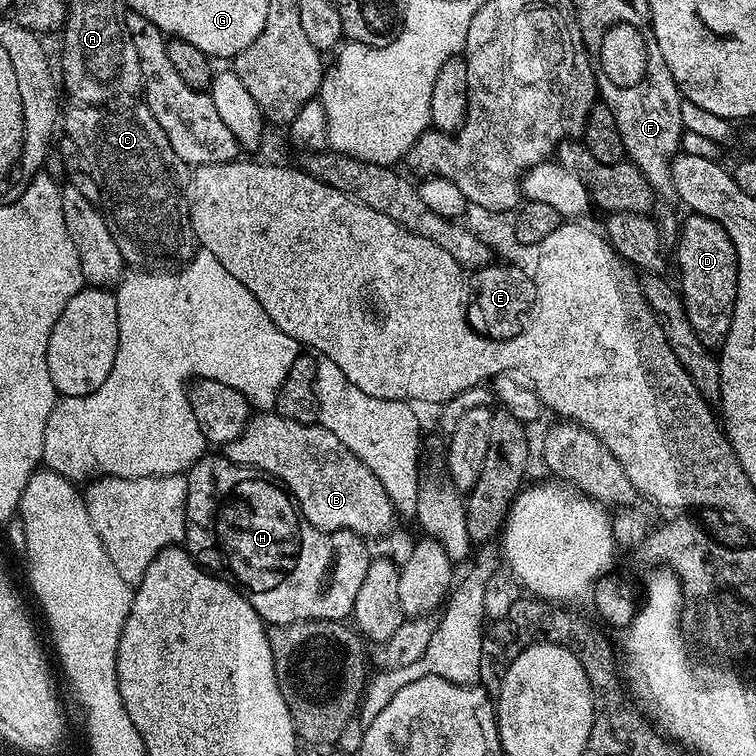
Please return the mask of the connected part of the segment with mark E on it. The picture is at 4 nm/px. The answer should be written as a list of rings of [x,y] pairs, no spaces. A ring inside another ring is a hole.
[[[493,262],[487,264],[485,268],[475,269],[467,277],[466,288],[471,293],[466,304],[468,325],[481,336],[489,336],[492,340],[508,340],[519,334],[529,315],[530,306],[535,305],[536,302],[535,279],[512,264]],[[524,315],[526,315],[525,320]]]

